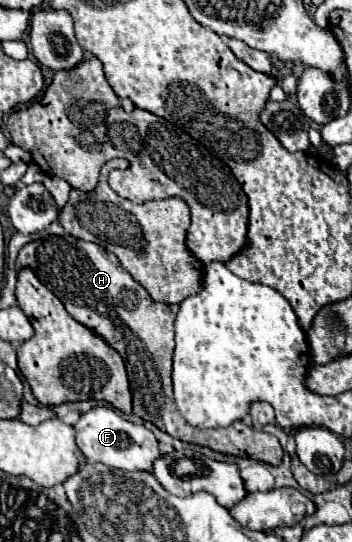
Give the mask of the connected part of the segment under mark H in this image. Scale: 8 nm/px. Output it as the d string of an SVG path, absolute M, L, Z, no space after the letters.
M70 234L46 236L26 244L20 250L16 258L16 270L22 268L30 268L38 276L38 280L62 300L72 318L96 330L96 334L100 334L112 348L120 352L120 356L126 362L132 386L134 414L154 422L160 430L184 442L208 446L222 454L256 458L274 466L282 462L284 452L278 438L268 432L254 430L242 420L230 424L228 428L212 428L212 430L200 430L194 426L186 428L188 422L184 422L184 418L176 410L176 402L172 396L174 320L180 306L154 302L150 294L144 290L144 286L140 286L120 266L116 254L112 254L110 250L106 250L96 242L86 242Z

